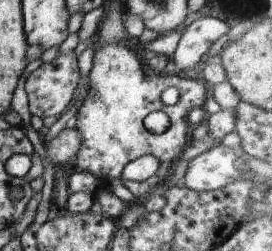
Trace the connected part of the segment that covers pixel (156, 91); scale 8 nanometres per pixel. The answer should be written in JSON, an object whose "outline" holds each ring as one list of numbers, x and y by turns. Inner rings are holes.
{"outline":[[108,43,96,48,92,63,90,89,76,115,75,129,78,129,82,139,76,157,77,166,81,172,92,173,106,185,114,179,122,179,122,170,130,161,144,153,151,153,160,159,160,169,152,177,140,182,121,181,134,197,139,198,163,183,172,173,172,165,180,159,182,151,189,145,188,114,195,107,204,108,210,88,204,81,192,80,176,71,168,75,150,74,134,51,123,43],[170,87,178,89,180,97,176,104,165,105,161,99,162,92],[150,111,168,113,170,127,164,133,150,133,144,127,142,121]]}

